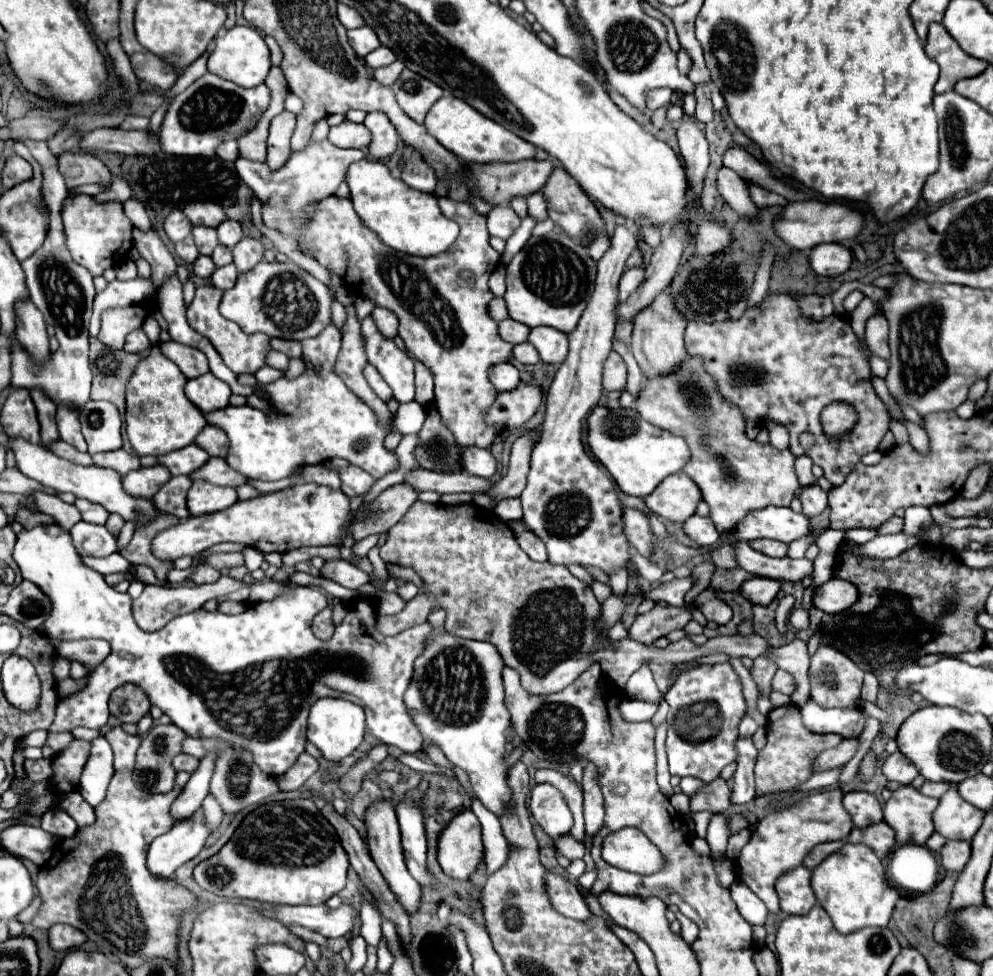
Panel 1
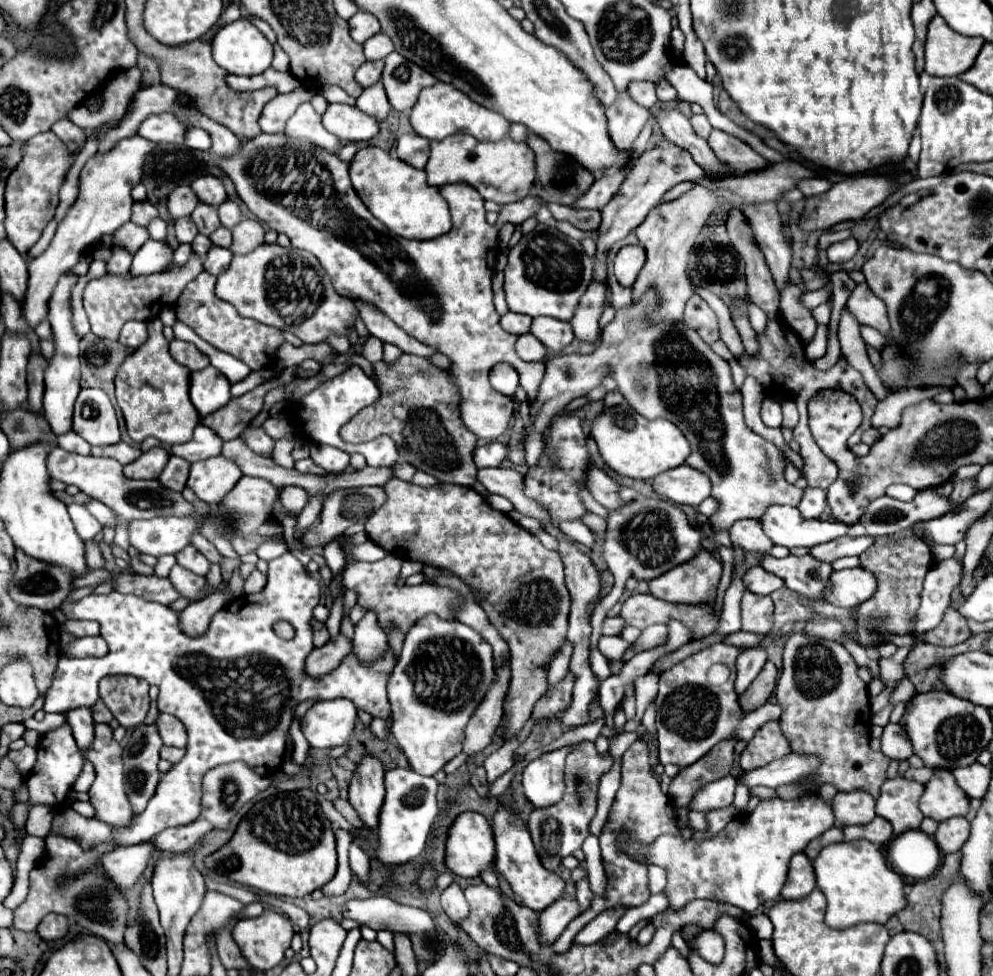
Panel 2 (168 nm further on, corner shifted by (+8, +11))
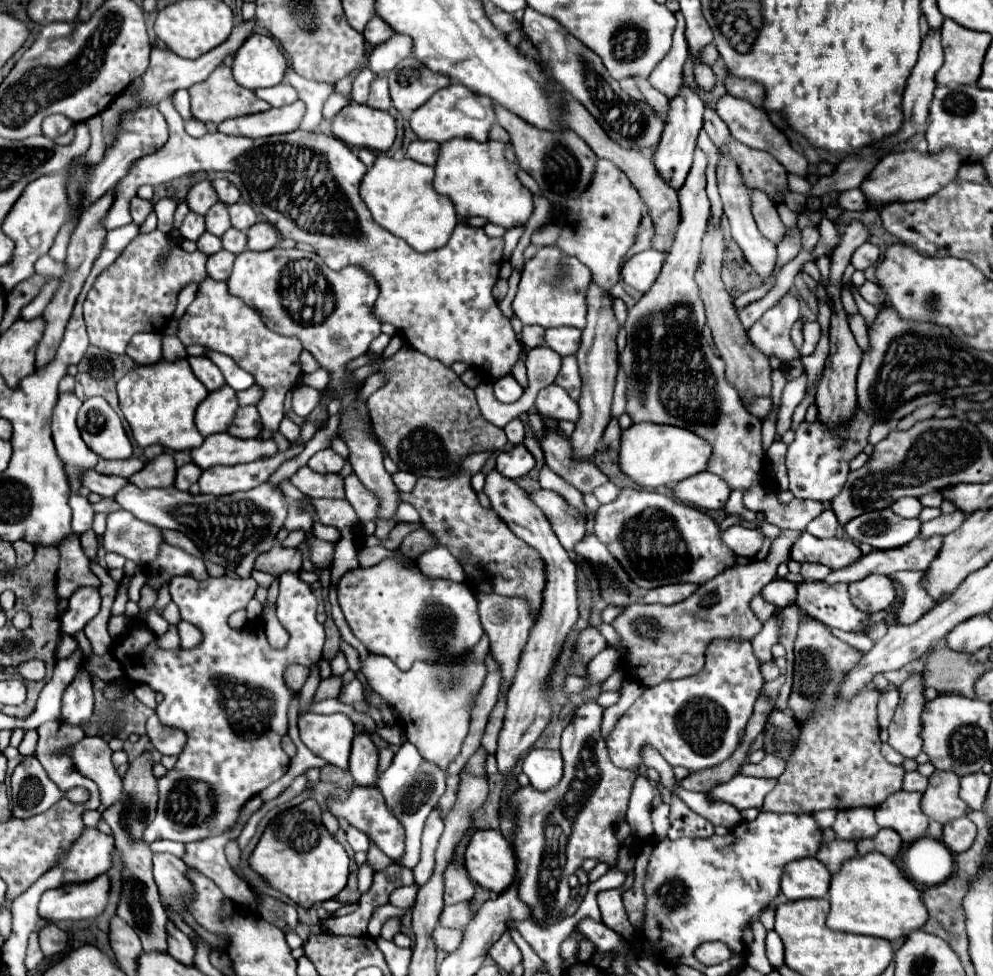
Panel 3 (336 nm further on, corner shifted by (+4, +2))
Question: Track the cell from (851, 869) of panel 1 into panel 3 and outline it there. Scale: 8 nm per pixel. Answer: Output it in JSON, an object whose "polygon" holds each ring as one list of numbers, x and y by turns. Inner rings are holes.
{"polygon":[[878,852,846,860,840,872,832,876,828,900,828,926,832,930,878,936,890,942,922,928,928,918,928,910,920,898,918,888,898,870,890,858]]}

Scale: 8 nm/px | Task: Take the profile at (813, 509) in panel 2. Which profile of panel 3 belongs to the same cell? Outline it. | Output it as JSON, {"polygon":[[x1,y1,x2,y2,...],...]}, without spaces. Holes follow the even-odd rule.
{"polygon":[[826,508,818,518,814,518,806,532,810,532,814,538,834,538,838,530,838,520,830,508]]}

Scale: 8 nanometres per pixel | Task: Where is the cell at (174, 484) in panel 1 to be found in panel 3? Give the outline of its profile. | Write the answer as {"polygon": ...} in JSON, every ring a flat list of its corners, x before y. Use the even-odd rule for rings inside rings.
{"polygon":[[194,462,184,464,182,468,178,468,178,474,176,474,176,488,178,488,178,490,188,490,194,482,198,482,200,474,202,474,202,468,198,468]]}

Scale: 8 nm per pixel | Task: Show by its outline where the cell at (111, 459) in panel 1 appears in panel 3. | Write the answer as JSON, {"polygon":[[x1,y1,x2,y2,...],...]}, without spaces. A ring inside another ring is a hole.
{"polygon":[[126,458,126,460,100,460,96,470,100,474,110,474,110,476,124,476,124,478,130,478,134,472,142,470,144,468,144,460,140,458]]}

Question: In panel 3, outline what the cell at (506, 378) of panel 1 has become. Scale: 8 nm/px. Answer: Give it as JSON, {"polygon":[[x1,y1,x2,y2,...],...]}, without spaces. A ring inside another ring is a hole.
{"polygon":[[504,376,500,380,494,382,494,396,504,402,504,404,510,404,510,402,516,402,520,396,522,396,524,388,514,380,514,376]]}

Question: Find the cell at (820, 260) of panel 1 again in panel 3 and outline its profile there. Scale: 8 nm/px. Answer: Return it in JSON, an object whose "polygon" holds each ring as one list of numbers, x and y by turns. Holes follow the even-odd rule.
{"polygon":[[864,242,852,256,852,264,856,270,866,270,868,266,876,264,878,258,882,256,882,250,876,246,876,244,870,244,870,242]]}

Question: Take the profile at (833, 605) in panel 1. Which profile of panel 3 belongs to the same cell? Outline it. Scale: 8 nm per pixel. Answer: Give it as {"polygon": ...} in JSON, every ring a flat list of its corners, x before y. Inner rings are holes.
{"polygon":[[866,576,864,580,850,584,848,590,854,606,868,614,886,610,896,600,894,580,890,576]]}

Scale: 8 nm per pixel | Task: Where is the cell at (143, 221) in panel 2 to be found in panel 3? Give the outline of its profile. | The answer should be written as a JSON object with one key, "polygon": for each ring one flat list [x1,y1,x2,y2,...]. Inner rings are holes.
{"polygon":[[138,196,130,202,130,214,132,214,134,224,142,224,150,212,152,212,152,202,142,200]]}

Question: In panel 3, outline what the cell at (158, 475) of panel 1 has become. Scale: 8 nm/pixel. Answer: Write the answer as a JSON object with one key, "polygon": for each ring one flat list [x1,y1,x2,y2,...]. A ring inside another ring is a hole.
{"polygon":[[160,454,150,460,140,472,136,472,130,482,138,488,170,488,174,486,176,464,170,454]]}

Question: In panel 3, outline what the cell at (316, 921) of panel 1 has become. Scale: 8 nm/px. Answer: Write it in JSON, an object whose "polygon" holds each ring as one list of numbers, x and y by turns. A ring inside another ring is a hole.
{"polygon":[[436,926,434,930,434,940,438,948,446,952,458,950,458,946,462,944,462,938,464,938,464,930,452,930,452,928,442,928,442,926]]}

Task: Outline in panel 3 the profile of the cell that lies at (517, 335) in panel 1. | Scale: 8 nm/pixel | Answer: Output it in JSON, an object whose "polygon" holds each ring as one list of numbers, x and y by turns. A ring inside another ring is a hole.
{"polygon":[[524,326,522,340,528,348,536,348,544,344,544,328,542,326]]}

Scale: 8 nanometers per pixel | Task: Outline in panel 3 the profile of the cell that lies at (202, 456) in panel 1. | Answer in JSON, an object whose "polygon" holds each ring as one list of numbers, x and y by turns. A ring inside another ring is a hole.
{"polygon":[[228,432,222,434,212,434,210,438,204,440,202,446,192,450,192,460,200,468,210,468,214,464,240,464,240,462,250,462,250,460,260,460,274,456,278,452,274,440,258,442,258,438,242,440,234,438]]}

